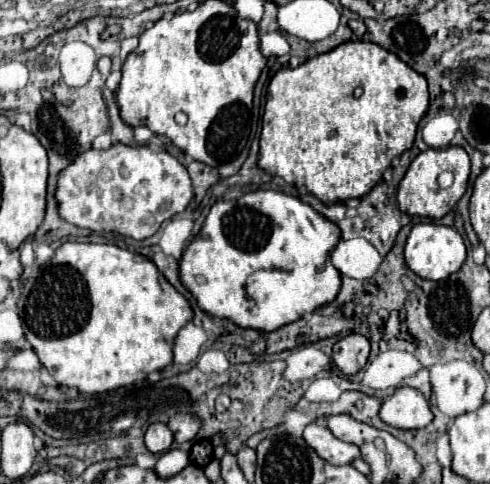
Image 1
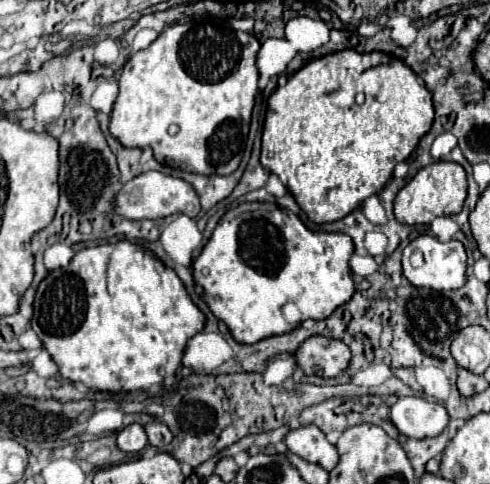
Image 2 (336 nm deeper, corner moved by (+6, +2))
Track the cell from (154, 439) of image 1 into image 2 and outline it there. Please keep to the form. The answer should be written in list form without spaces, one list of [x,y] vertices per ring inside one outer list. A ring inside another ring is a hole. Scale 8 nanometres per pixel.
[[[133,423],[117,435],[117,445],[121,451],[127,451],[127,453],[141,451],[147,445],[147,433],[139,423]]]

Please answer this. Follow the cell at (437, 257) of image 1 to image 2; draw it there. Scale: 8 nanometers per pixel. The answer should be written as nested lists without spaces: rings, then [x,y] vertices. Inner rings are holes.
[[[419,235],[413,239],[405,249],[403,249],[403,275],[411,281],[415,287],[427,287],[433,291],[449,291],[449,289],[459,289],[465,283],[465,269],[467,269],[467,253],[461,241],[439,241],[431,235]],[[419,251],[423,257],[423,265],[415,267],[411,263],[411,253]]]

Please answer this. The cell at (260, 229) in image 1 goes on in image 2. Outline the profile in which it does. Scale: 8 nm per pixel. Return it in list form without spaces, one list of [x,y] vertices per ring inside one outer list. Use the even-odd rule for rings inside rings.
[[[255,201],[241,203],[221,217],[211,239],[193,261],[191,271],[195,285],[203,287],[201,299],[209,305],[217,319],[225,321],[231,335],[239,343],[257,343],[265,337],[283,335],[293,329],[281,311],[285,303],[295,303],[303,319],[325,319],[339,305],[347,303],[355,291],[349,271],[351,253],[353,241],[349,235],[311,231],[295,213],[281,209],[277,203]]]

